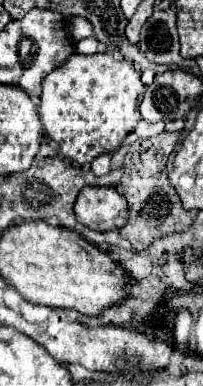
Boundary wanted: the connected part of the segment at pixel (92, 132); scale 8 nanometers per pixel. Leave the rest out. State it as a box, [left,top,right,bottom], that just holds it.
[40,54,144,166]

